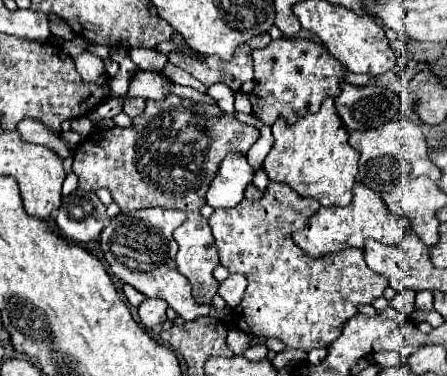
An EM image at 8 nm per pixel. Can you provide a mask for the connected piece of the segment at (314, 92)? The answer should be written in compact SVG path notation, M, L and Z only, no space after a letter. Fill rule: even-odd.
M276 39L264 49L254 49L252 59L256 85L250 93L250 103L254 115L266 125L274 125L276 119L284 119L288 125L294 125L300 117L316 113L322 99L336 97L340 93L340 81L346 75L342 63L336 61L324 45L306 39Z

